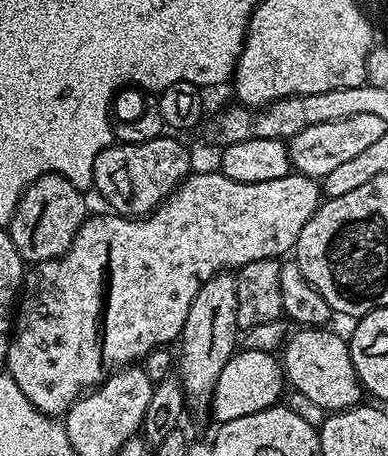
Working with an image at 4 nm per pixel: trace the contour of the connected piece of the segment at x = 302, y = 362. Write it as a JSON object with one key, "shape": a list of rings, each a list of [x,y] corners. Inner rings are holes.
{"shape":[[[330,327],[304,328],[292,331],[281,349],[281,363],[286,383],[292,389],[317,402],[324,413],[344,412],[361,400],[361,385],[357,370],[353,370],[351,346]]]}

